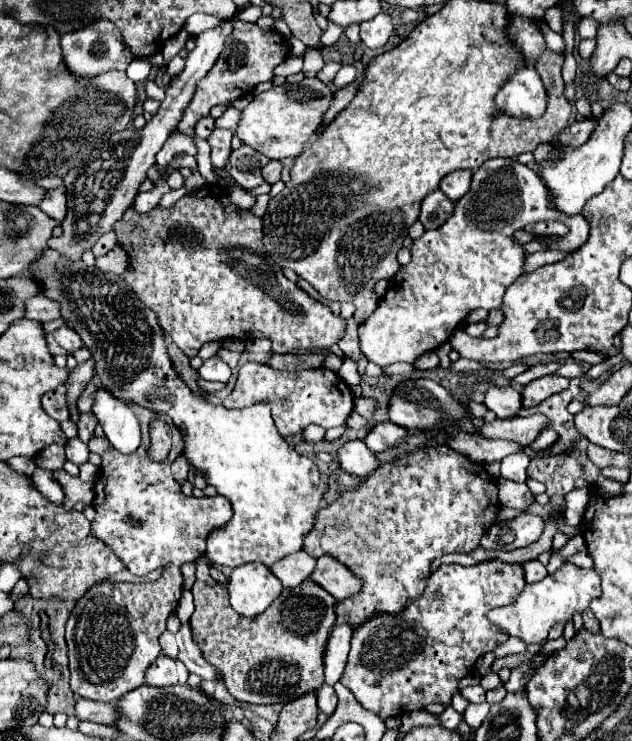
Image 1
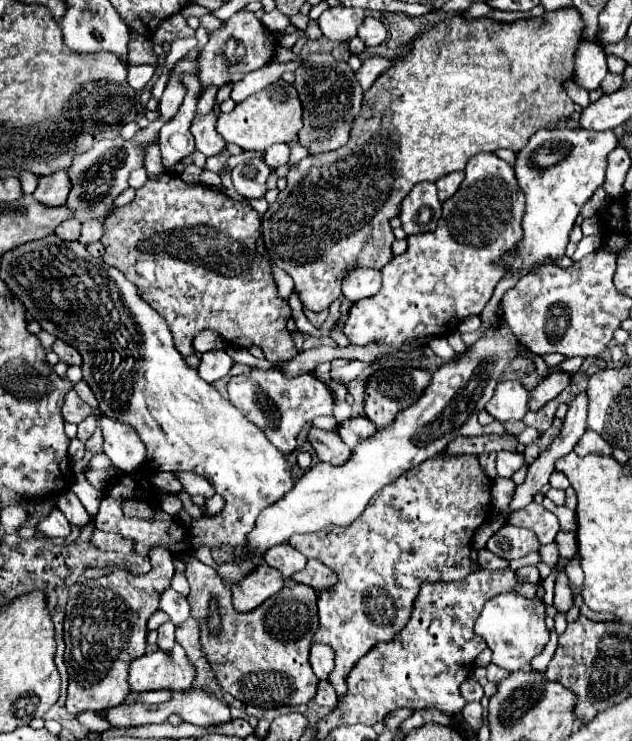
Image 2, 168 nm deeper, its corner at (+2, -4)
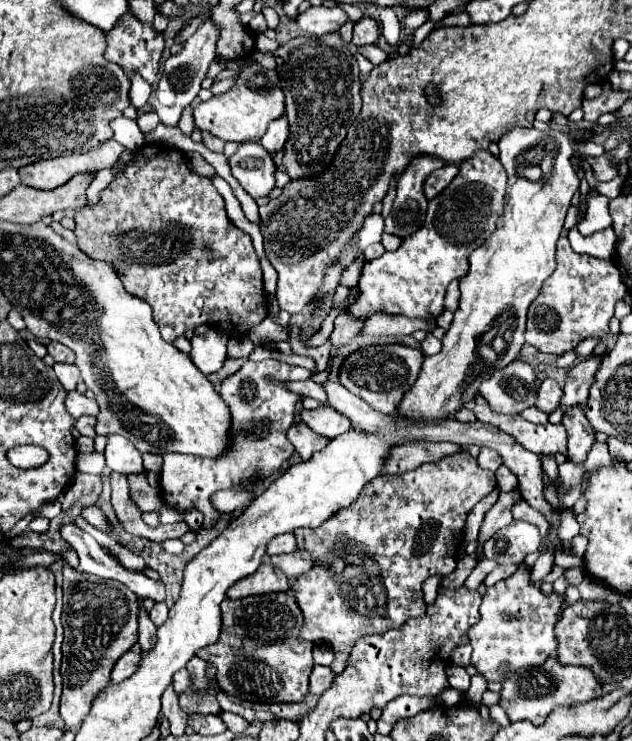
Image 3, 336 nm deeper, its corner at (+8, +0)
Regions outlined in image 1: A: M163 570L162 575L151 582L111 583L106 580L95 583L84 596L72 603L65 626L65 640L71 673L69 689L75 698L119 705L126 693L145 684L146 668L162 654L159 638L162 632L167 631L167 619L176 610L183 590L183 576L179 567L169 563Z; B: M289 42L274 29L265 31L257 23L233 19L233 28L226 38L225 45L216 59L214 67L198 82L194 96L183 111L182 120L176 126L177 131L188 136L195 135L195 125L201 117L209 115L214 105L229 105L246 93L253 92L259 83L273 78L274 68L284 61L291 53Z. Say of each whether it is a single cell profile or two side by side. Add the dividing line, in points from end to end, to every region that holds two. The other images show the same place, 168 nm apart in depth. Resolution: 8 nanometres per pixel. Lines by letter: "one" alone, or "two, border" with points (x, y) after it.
A: one
B: one

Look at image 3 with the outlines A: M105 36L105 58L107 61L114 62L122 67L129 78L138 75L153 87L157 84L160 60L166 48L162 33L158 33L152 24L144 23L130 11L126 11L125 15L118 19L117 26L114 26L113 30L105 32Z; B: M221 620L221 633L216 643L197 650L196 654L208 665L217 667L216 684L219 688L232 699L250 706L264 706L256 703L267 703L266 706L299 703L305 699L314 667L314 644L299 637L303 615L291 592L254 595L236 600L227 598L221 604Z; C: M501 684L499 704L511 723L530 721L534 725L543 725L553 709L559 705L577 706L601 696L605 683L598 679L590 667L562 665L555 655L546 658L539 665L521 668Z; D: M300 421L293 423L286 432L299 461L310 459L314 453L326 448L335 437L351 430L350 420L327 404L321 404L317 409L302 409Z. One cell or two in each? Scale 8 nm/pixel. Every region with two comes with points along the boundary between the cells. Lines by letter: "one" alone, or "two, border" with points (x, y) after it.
A: one
B: one
C: one
D: two, border (301, 423), (304, 422), (311, 430), (331, 439)

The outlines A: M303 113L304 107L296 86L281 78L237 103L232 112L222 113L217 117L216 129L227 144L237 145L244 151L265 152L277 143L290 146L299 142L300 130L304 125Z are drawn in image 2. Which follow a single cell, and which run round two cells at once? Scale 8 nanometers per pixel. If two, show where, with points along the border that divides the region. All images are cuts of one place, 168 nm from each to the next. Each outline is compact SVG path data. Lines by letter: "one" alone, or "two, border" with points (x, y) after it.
A: one

